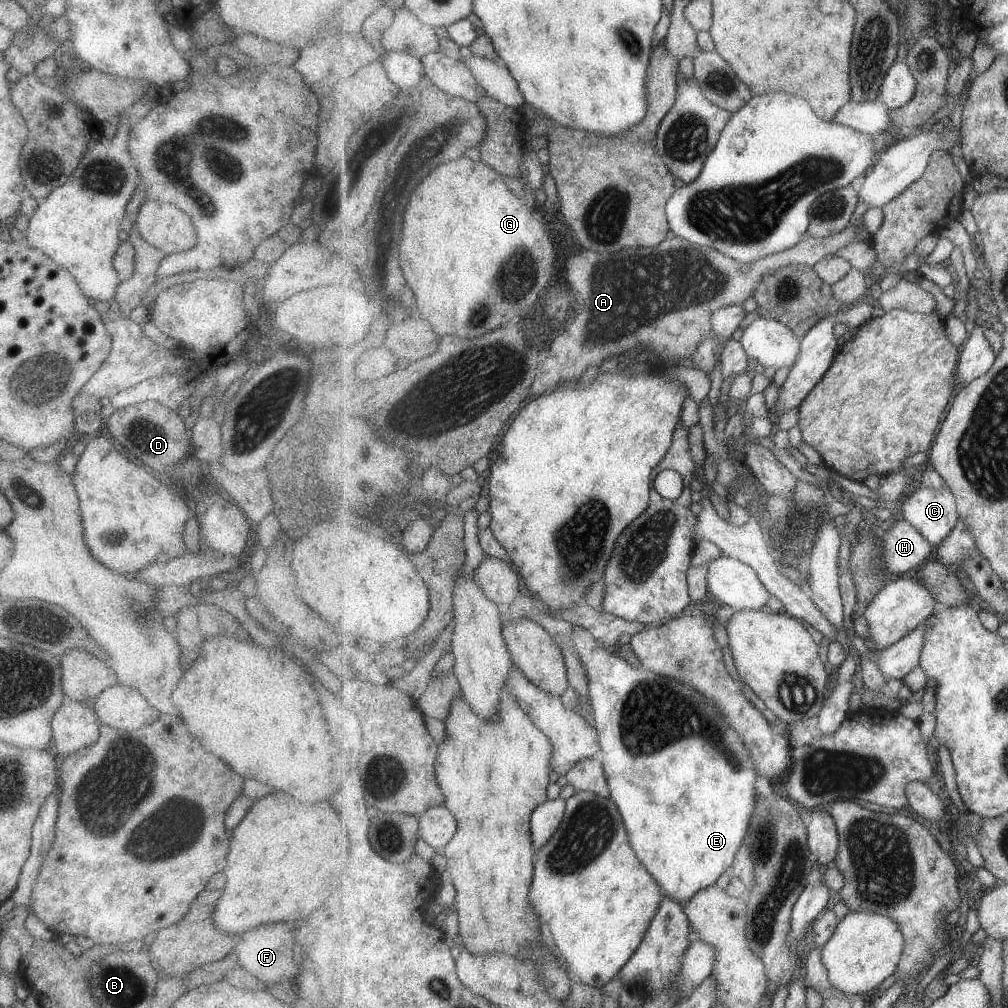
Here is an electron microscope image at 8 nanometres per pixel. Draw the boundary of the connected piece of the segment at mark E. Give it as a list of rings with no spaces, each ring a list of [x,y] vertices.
[[[579,624],[573,625],[569,640],[579,652],[580,659],[588,672],[590,703],[592,704],[593,714],[590,720],[598,730],[599,742],[602,748],[600,757],[603,760],[612,799],[617,803],[630,835],[631,846],[639,854],[639,858],[642,859],[642,863],[650,871],[650,874],[654,875],[655,880],[662,886],[664,895],[670,895],[680,903],[690,901],[699,890],[715,884],[723,872],[731,871],[735,854],[737,854],[739,846],[748,837],[757,806],[756,802],[758,801],[758,795],[755,792],[755,780],[760,775],[757,772],[751,753],[748,751],[742,736],[730,725],[730,722],[693,686],[687,686],[687,684],[683,684],[677,679],[654,673],[652,670],[644,669],[643,666],[634,668],[625,658],[615,656],[611,648],[599,643],[590,630]]]

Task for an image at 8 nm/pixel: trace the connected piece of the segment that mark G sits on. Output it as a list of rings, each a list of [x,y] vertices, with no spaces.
[[[461,157],[435,168],[431,176],[425,177],[423,182],[417,186],[415,194],[411,196],[411,202],[405,212],[405,222],[403,222],[403,244],[401,244],[401,264],[407,282],[417,294],[419,310],[423,318],[427,318],[439,334],[457,334],[463,338],[477,338],[493,328],[499,328],[501,324],[507,324],[509,320],[515,320],[517,323],[523,315],[535,313],[537,311],[538,301],[541,292],[551,284],[553,272],[555,272],[555,258],[557,252],[551,241],[551,236],[545,228],[541,218],[536,210],[531,210],[520,198],[509,189],[505,180],[501,178],[502,174],[496,171],[492,166],[481,161],[474,161],[468,157]]]

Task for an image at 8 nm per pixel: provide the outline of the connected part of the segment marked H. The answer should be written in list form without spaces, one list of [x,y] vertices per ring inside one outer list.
[[[903,518],[881,534],[884,543],[884,566],[891,574],[901,574],[923,566],[935,554],[935,547],[922,532]]]

